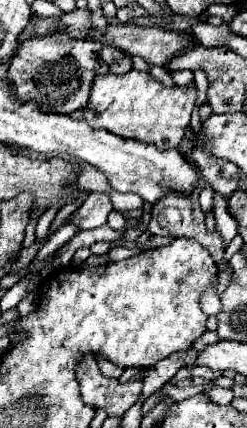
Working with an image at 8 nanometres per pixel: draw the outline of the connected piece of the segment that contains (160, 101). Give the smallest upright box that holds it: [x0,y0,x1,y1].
[85,69,197,149]

